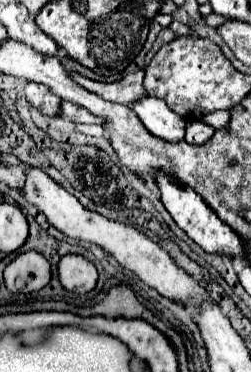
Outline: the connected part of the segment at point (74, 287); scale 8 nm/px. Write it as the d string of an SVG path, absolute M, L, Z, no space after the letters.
M63 255L57 263L59 281L67 291L89 293L97 283L97 269L81 255Z

